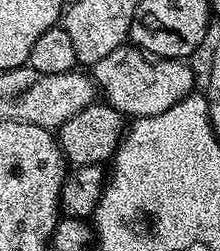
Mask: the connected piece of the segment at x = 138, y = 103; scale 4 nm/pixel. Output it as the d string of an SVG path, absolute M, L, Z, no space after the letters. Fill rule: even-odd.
M124 44L111 50L110 54L101 58L99 62L91 66L91 78L98 91L103 92L104 101L111 107L119 110L122 115L129 118L141 119L143 117L155 117L156 114L163 114L175 105L182 98L192 95L194 91L195 76L192 70L186 65L186 61L180 60L162 60L160 58L151 59L141 51L140 48L134 48L133 45Z

